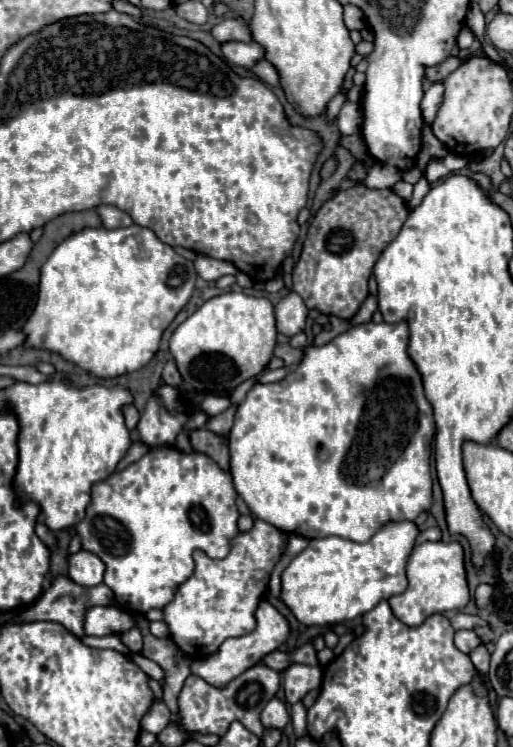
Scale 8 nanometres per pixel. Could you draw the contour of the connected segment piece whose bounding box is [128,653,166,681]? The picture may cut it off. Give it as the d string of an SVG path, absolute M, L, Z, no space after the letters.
M132 653L132 655L128 655L150 679L156 679L156 681L162 681L164 677L166 677L166 673L164 673L164 669L158 665L158 663L154 663L154 661L150 661L150 659L146 659L146 657L142 657L140 653Z

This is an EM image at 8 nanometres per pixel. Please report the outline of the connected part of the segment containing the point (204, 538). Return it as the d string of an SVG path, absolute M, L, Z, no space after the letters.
M158 447L92 487L92 503L86 509L86 517L76 525L76 531L82 537L82 549L96 553L104 561L104 583L112 589L118 605L124 611L146 615L150 609L164 609L174 599L180 583L194 571L192 553L196 549L202 549L212 559L222 559L230 553L230 541L240 533L236 525L240 517L236 497L230 473L222 471L208 455Z

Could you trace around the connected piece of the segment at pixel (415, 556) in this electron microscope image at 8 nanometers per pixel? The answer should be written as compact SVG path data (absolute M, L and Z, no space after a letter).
M422 543L418 545L406 563L408 587L404 593L392 595L388 599L394 615L408 627L418 627L422 621L434 613L444 613L452 609L462 609L470 601L466 573L464 573L464 551L460 543Z

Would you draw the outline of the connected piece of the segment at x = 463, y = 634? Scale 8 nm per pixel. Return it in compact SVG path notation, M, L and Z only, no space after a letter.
M456 631L454 635L454 645L462 653L470 653L478 643L480 643L480 637L474 631Z

